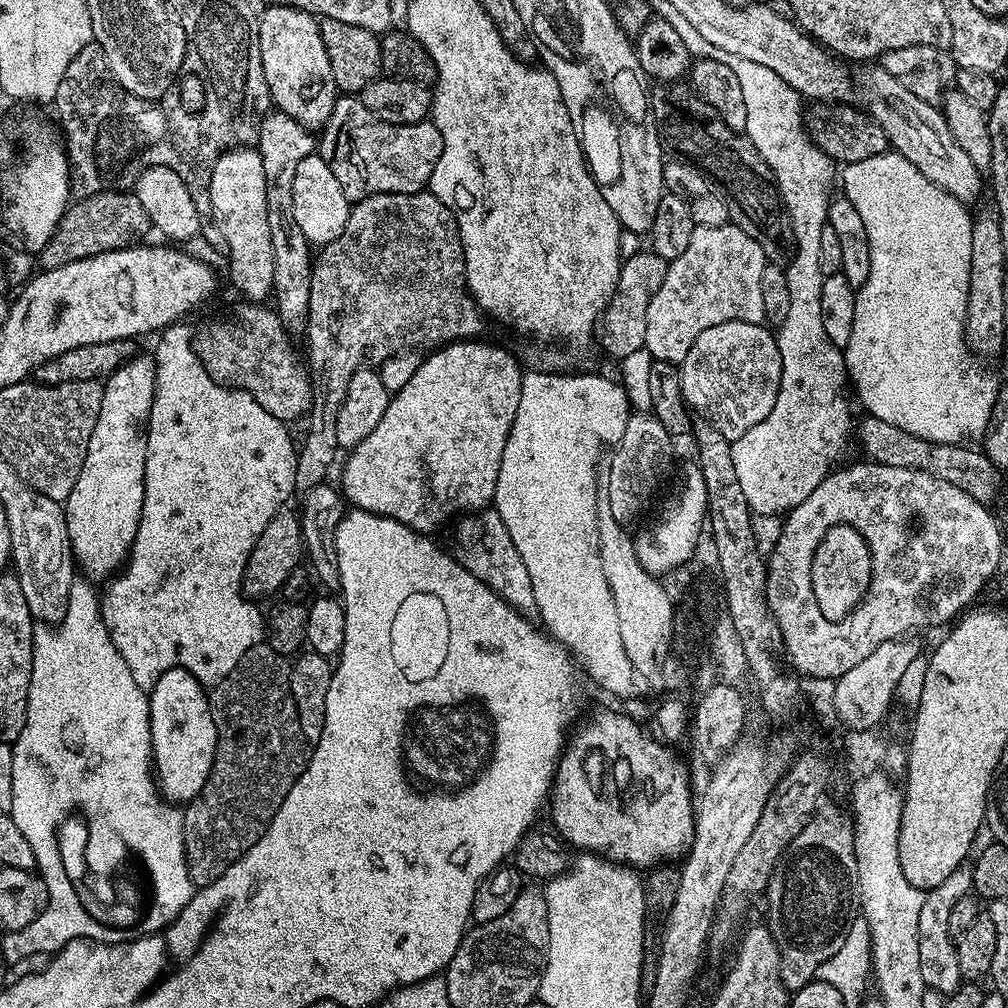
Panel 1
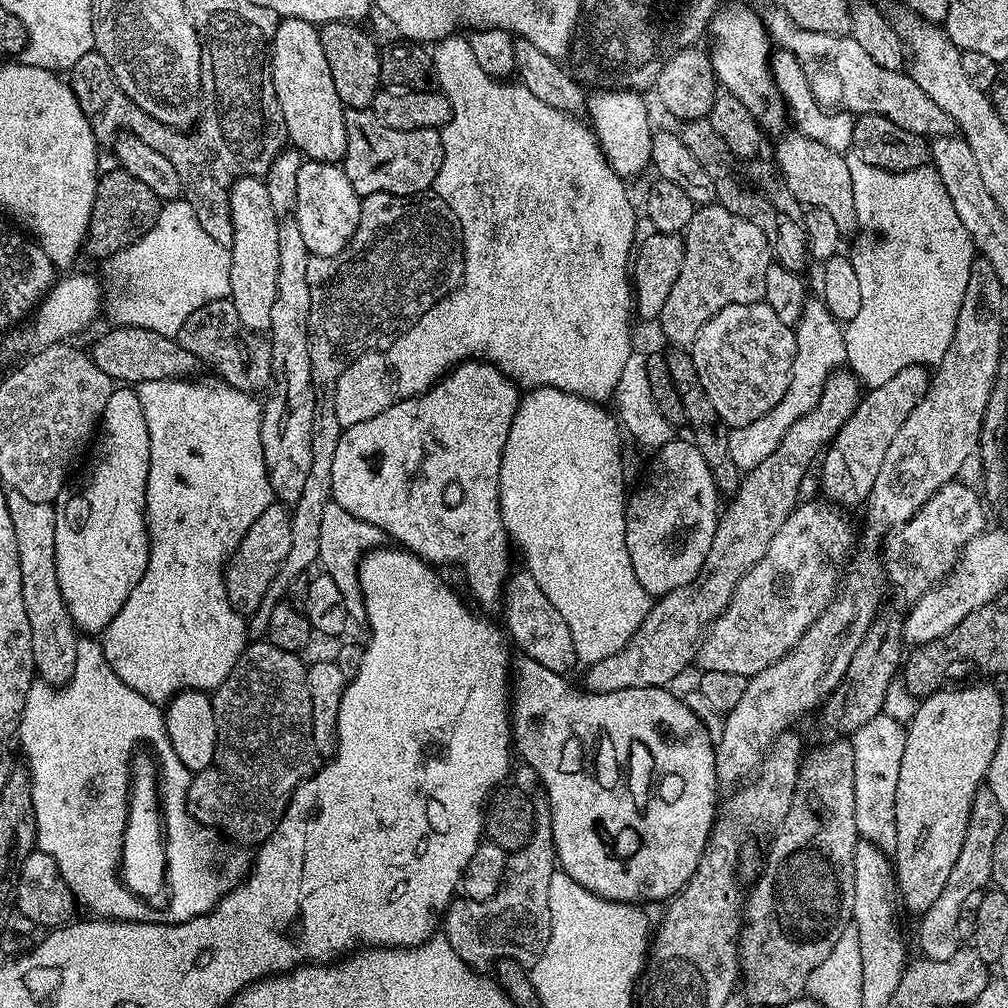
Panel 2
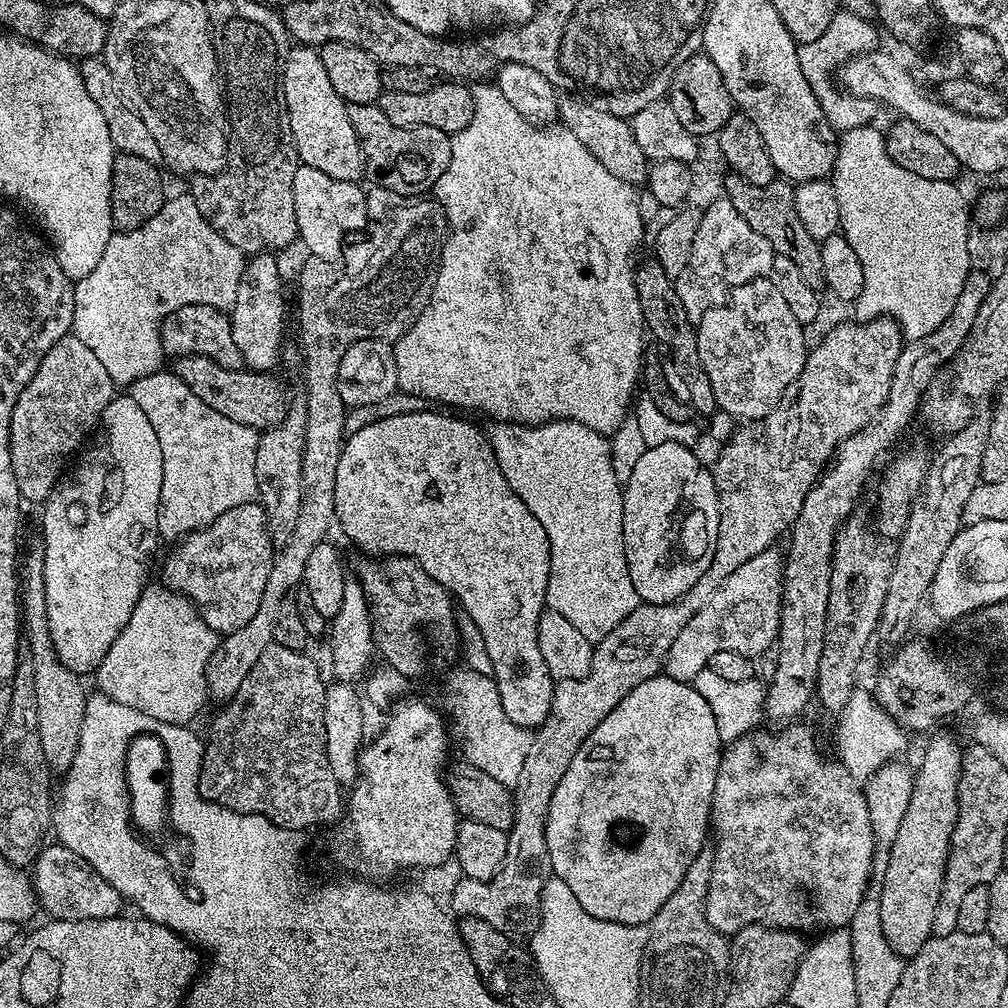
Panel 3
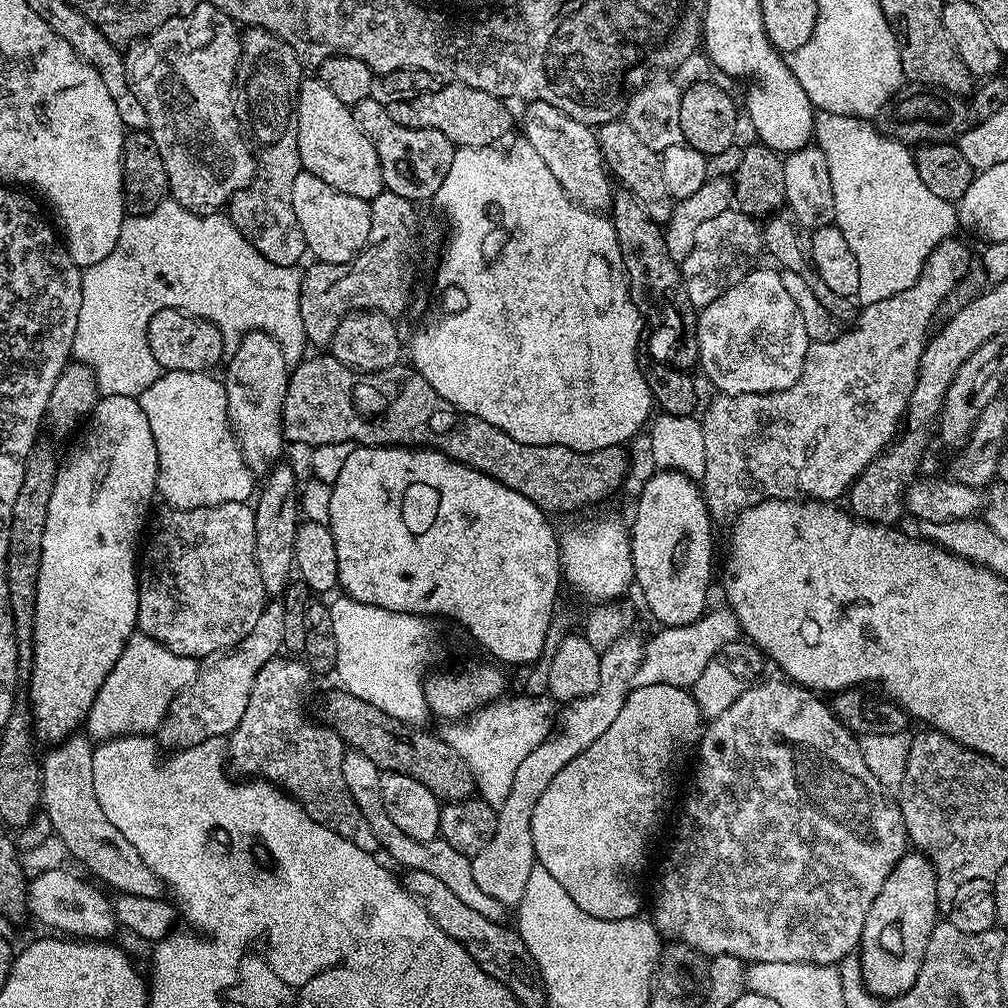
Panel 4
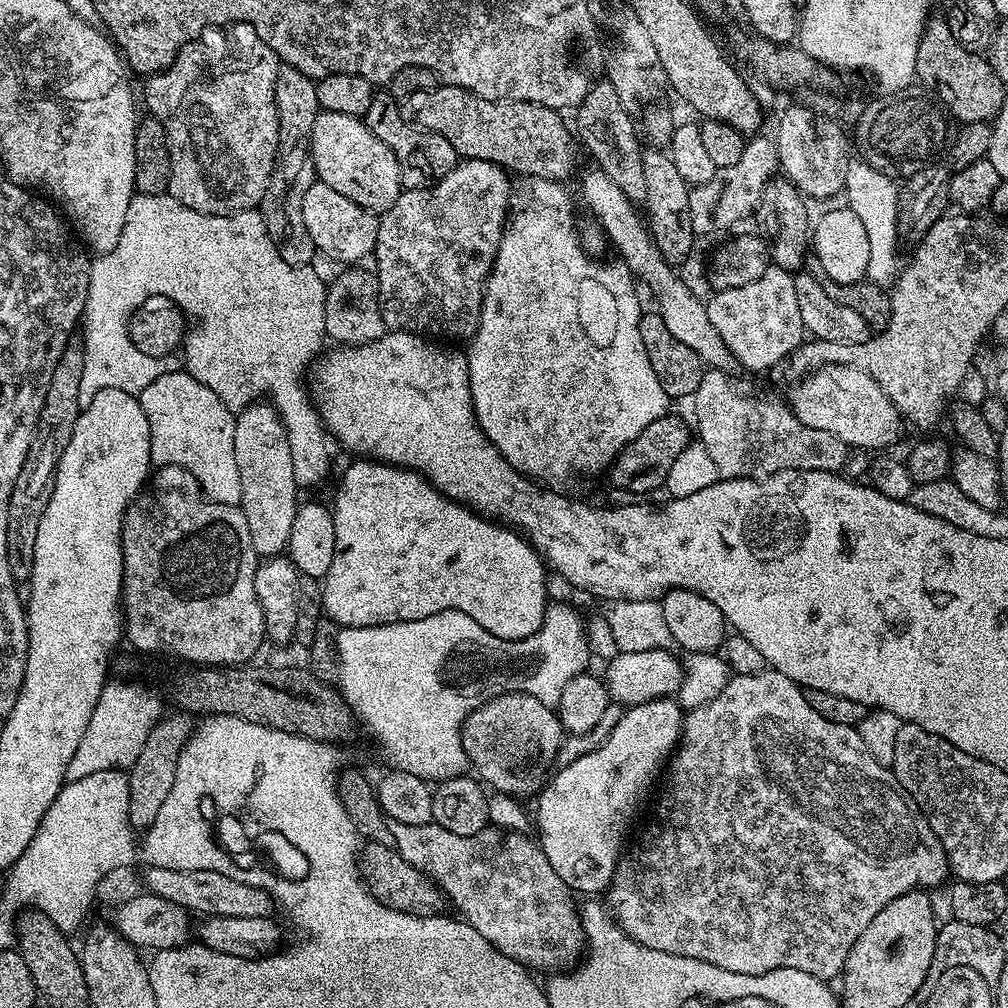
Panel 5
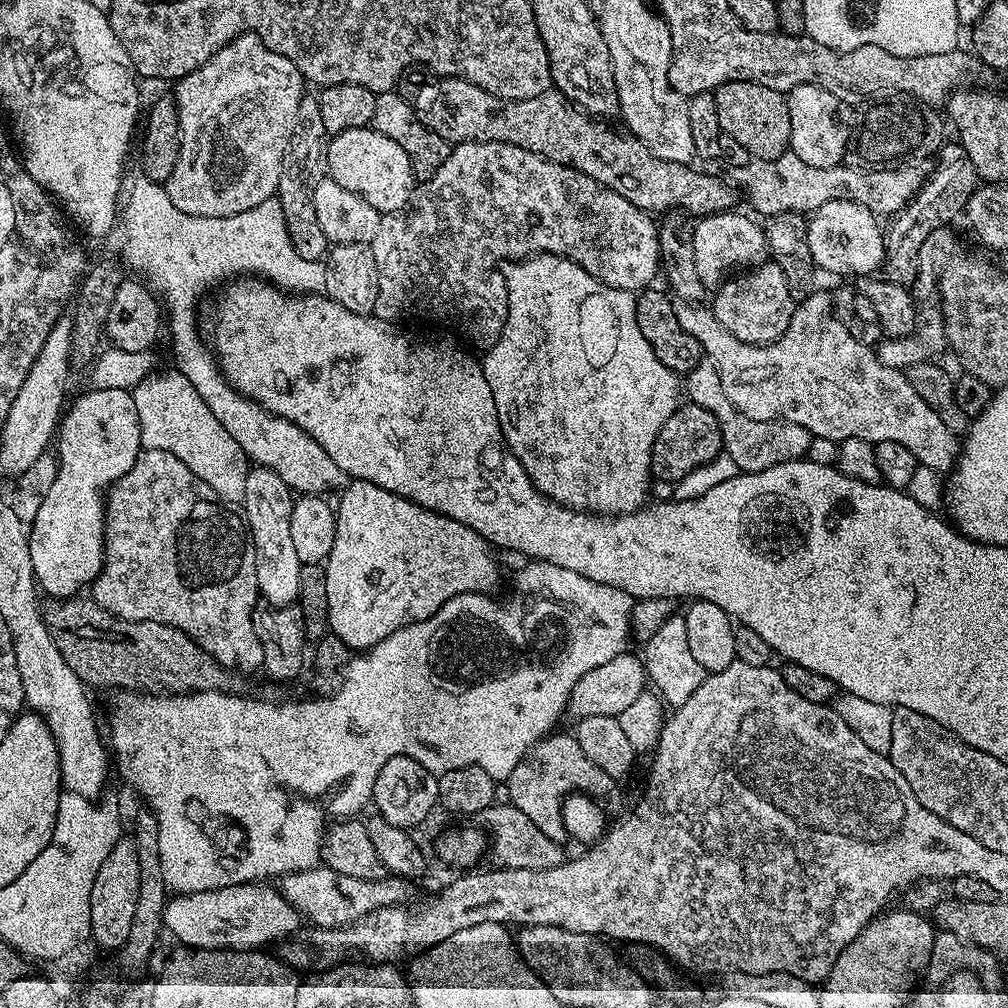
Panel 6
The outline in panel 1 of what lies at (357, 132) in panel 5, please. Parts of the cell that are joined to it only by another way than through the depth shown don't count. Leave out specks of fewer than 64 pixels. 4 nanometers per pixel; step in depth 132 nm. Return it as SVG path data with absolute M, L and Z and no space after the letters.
M273 3L273 8L261 11L255 21L254 48L273 105L304 128L323 129L334 110L338 89L326 58L326 46L322 46L320 20L310 12Z

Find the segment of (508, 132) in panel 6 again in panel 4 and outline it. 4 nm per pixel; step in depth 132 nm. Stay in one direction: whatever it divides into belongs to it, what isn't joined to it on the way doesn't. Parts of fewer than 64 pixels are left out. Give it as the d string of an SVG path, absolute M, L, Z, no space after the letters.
M445 83L444 88L433 87L409 100L398 100L387 105L388 112L398 121L411 128L438 130L450 138L454 146L462 148L486 148L495 145L508 132L512 116L503 99L491 96L465 84Z

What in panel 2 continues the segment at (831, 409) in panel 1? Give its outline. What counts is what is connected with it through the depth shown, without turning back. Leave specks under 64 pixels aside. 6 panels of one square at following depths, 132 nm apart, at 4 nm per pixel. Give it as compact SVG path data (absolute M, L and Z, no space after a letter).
M816 296L807 299L794 331L795 356L791 364L791 378L787 384L786 394L780 399L779 404L762 418L756 419L750 426L731 431L728 435L730 458L734 459L736 468L742 472L758 466L758 463L764 462L777 449L786 430L816 406L824 392L826 381L846 362L843 329L839 321L829 314L823 299Z

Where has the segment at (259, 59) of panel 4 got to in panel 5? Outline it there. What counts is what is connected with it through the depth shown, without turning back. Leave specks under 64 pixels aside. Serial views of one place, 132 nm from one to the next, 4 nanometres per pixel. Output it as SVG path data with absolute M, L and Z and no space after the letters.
M281 67L276 79L276 109L280 115L280 150L262 211L274 233L281 258L288 264L308 266L318 256L312 239L308 237L306 222L302 222L302 198L306 198L306 190L317 183L316 167L312 161L312 127L322 109L316 93L316 81L297 68Z

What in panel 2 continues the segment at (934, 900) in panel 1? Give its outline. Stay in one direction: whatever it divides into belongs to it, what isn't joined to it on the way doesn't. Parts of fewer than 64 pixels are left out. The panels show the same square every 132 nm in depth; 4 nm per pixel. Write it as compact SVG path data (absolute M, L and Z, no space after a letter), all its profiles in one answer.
M981 786L970 810L970 826L966 826L966 838L962 850L958 853L958 862L950 870L950 879L942 894L930 905L920 917L920 948L923 959L945 961L962 947L962 934L958 930L958 918L966 898L975 892L984 892L992 884L992 862L994 860L994 841L998 839L998 830L1006 827L1006 813L1000 809L998 798L991 789Z

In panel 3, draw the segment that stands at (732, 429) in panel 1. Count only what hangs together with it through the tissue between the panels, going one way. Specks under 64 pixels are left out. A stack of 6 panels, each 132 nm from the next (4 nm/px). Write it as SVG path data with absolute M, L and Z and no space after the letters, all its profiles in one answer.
M766 278L751 280L742 286L731 289L726 299L715 304L695 325L698 354L710 378L714 390L716 407L728 411L737 421L761 420L782 398L782 394L802 374L802 366L808 357L809 345L804 344L805 325L800 324L777 287Z

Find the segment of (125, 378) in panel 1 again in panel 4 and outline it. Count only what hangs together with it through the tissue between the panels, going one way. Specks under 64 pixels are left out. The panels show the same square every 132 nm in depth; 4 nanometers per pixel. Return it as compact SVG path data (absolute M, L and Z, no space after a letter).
M101 395L96 405L92 408L90 415L87 417L86 423L83 425L80 437L76 440L76 445L68 452L68 457L63 457L62 463L56 470L56 481L54 482L54 494L50 494L50 510L46 514L46 534L42 534L42 566L38 570L38 606L34 614L34 638L32 639L32 674L27 677L26 684L28 684L27 703L30 705L32 713L32 722L34 725L34 732L37 737L40 736L44 740L52 740L48 742L63 742L77 731L76 728L85 723L90 706L94 702L94 698L98 694L98 690L102 690L102 682L106 682L106 674L110 674L110 670L114 670L114 662L118 662L118 654L122 654L122 650L126 646L126 642L137 631L138 625L136 619L138 618L138 586L140 585L140 577L138 575L138 544L136 548L136 539L140 535L143 537L144 523L148 520L148 511L152 508L152 499L157 499L158 493L156 490L156 475L158 474L158 446L154 446L154 434L150 434L150 422L146 422L146 414L142 410L139 399L135 396L106 396Z

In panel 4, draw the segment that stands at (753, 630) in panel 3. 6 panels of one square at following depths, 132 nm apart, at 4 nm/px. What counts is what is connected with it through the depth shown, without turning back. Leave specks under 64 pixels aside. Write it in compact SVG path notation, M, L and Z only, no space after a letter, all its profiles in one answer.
M713 607L705 611L699 620L678 628L661 627L660 633L642 648L640 664L632 675L632 684L642 686L678 686L691 689L706 669L708 663L715 661L726 642L741 639L738 618L727 607Z

